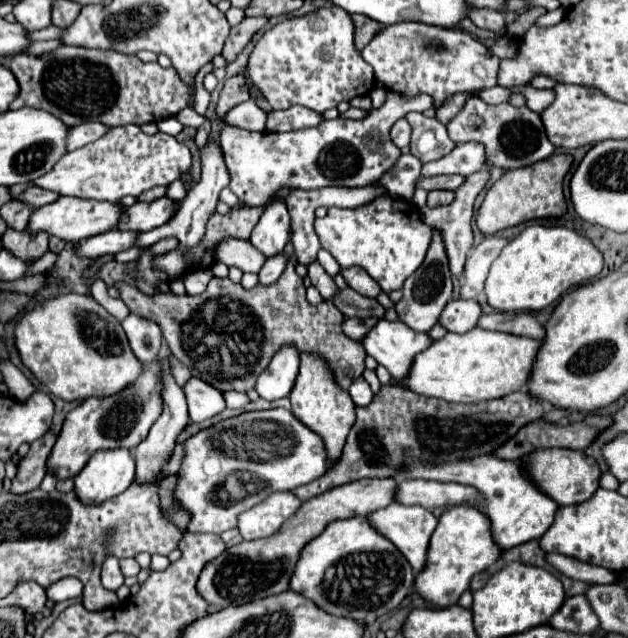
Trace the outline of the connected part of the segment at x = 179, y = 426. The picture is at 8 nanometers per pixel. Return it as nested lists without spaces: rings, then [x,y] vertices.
[[[163,360],[161,362],[163,368],[163,414],[159,416],[159,420],[151,426],[149,436],[133,450],[133,458],[137,462],[137,476],[135,482],[137,484],[153,484],[155,478],[159,476],[159,472],[163,470],[163,466],[169,462],[173,448],[175,448],[175,440],[179,436],[179,432],[189,424],[189,416],[187,416],[187,402],[183,396],[183,390],[175,384],[171,372],[169,372],[169,362]]]

